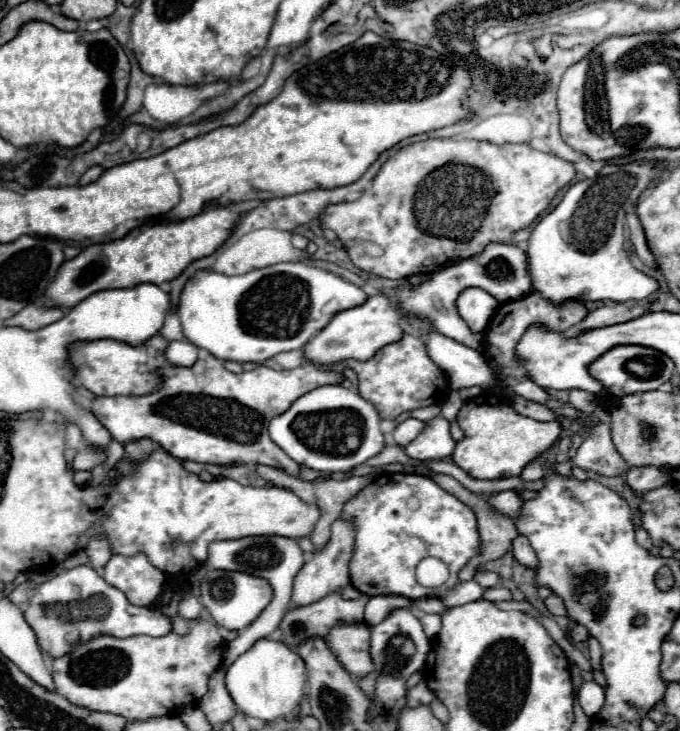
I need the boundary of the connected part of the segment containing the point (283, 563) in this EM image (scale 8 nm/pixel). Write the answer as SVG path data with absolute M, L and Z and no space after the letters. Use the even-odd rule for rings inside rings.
M251 536L251 538L239 538L239 540L213 542L209 546L207 566L219 568L219 570L239 570L239 572L247 572L247 574L253 574L253 576L261 576L273 586L273 592L275 592L271 604L259 614L259 618L251 626L241 630L239 636L233 642L227 644L225 658L237 658L237 656L242 658L257 644L278 643L275 640L269 640L267 636L279 626L279 620L283 620L285 612L289 610L293 578L297 576L297 572L303 566L303 550L297 546L297 540L283 538L283 536ZM259 638L263 638L263 640L259 640Z

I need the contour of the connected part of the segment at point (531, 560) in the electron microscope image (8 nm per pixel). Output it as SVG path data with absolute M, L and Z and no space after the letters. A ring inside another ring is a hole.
M525 536L515 538L515 542L513 542L513 556L515 556L515 560L519 564L523 564L523 566L527 566L531 570L539 568L539 560L535 556L535 550L531 548L531 544L529 544L529 540Z

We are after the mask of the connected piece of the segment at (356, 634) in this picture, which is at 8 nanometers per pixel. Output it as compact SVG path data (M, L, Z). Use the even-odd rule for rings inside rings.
M339 622L325 636L325 642L333 656L355 680L373 672L373 662L369 656L369 636L371 630L365 622Z

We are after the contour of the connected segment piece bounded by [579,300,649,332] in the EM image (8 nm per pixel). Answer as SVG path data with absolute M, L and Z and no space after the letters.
M645 300L645 302L623 302L623 304L615 304L615 306L601 306L595 312L587 314L587 318L579 324L579 332L629 322L629 320L645 314L647 306L649 306L649 300Z

